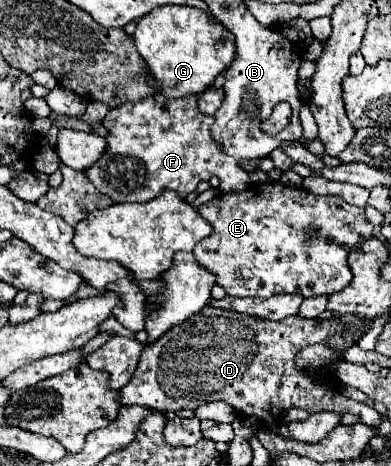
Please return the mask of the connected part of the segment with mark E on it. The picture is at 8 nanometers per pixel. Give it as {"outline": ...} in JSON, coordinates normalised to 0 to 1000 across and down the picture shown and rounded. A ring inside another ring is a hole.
{"outline":[[[711,388],[650,393],[609,414],[568,414],[506,444],[512,461],[537,474],[542,504],[496,530],[501,560],[552,586],[552,607],[593,637],[685,642],[716,629],[772,629],[777,637],[844,633],[890,616],[900,582],[890,573],[895,534],[951,509],[957,483],[936,470],[931,448],[900,444],[870,423],[818,423],[772,401],[737,401]]]}

